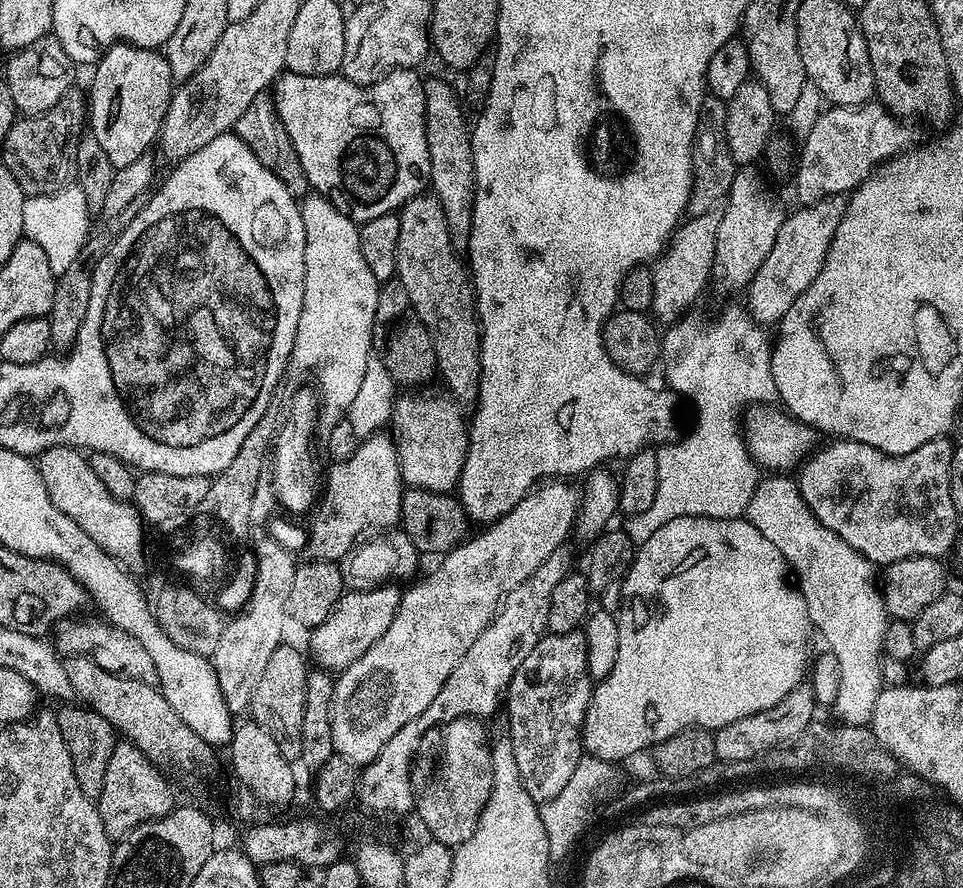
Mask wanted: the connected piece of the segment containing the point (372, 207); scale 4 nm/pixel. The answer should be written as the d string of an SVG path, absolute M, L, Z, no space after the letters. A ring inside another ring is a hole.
M396 68L373 84L355 84L342 74L307 76L285 71L276 77L276 113L306 170L309 189L325 196L342 214L363 222L387 212L396 212L404 203L421 195L432 179L430 146L426 134L424 80L419 71Z

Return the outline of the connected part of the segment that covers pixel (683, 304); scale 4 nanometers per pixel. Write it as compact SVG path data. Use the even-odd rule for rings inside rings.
M716 214L691 217L677 229L668 241L668 247L655 261L652 268L654 302L651 311L656 312L655 319L661 325L664 323L664 326L671 326L677 323L687 313L684 311L703 294L704 287L710 284L714 266L714 238L719 221L720 217Z

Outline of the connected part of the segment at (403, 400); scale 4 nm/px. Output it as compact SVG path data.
M432 386L419 389L420 396L397 395L392 403L392 418L390 435L396 443L396 453L400 463L400 478L410 488L425 488L428 492L451 493L459 485L462 466L466 462L470 428L463 416L461 405L452 399L451 395L436 396Z

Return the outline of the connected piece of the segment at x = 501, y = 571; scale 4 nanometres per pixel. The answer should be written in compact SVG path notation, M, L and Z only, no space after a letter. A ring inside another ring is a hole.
M541 483L539 487L520 500L518 506L514 506L514 510L510 510L496 523L487 525L481 531L484 533L477 540L468 538L465 539L463 544L456 545L451 552L441 559L444 561L425 580L417 579L411 585L413 588L401 595L400 605L394 614L394 622L390 622L386 634L382 634L382 638L378 638L378 642L374 642L374 646L370 646L370 650L366 650L366 654L362 654L362 658L358 658L358 662L354 662L335 677L334 698L330 706L330 738L332 739L335 755L344 756L357 766L369 764L371 760L378 758L378 750L382 750L382 746L386 746L386 742L390 742L390 738L394 738L394 734L398 734L398 730L402 730L402 726L406 726L406 722L418 718L422 714L422 710L426 710L426 706L430 706L430 702L434 702L434 697L438 694L438 690L442 690L442 686L446 686L446 678L450 678L450 674L454 674L454 666L458 666L458 662L462 662L462 654L466 654L466 650L470 650L470 646L474 646L474 638L478 638L478 634L482 634L482 630L486 630L486 626L495 616L496 610L500 606L500 601L503 600L505 594L510 590L514 590L514 586L526 582L526 578L530 578L530 574L534 574L534 570L538 570L538 566L542 566L542 562L546 562L546 558L550 558L550 554L554 554L554 550L565 547L567 540L564 539L567 538L568 532L570 536L573 531L576 514L580 510L582 499L581 493L577 489L575 492L568 484L571 483Z

